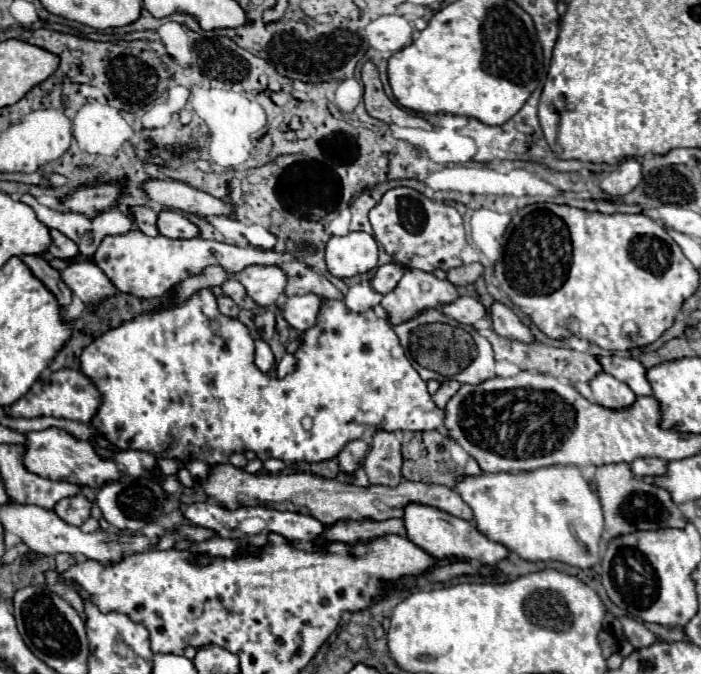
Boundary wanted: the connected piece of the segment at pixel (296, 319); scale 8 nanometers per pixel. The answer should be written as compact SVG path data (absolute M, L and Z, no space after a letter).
M304 294L304 296L288 296L286 302L280 306L280 312L292 328L296 328L298 332L306 332L310 326L314 326L318 308L320 298Z

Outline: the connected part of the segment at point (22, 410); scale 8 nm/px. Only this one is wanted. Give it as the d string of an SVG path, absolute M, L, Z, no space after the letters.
M62 368L58 372L50 372L28 390L18 402L6 408L8 414L14 418L38 418L38 416L54 416L54 418L68 418L78 422L90 422L96 416L96 408L100 408L100 392L96 392L96 384L88 380L80 370Z

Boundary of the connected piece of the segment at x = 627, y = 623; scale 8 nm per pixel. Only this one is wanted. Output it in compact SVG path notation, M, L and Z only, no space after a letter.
M620 618L620 622L622 622L622 628L624 628L626 640L628 640L636 650L648 648L648 646L660 642L660 636L656 636L654 632L650 632L642 622L636 622L636 620L632 620L632 618Z

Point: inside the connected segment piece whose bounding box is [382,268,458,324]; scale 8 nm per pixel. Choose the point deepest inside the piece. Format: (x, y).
(417, 291)

